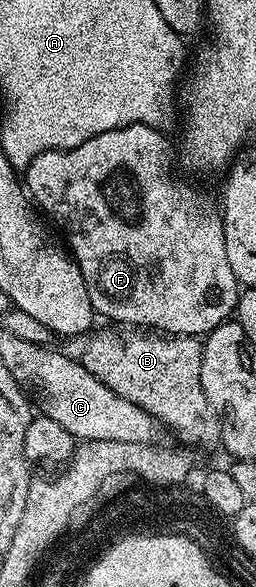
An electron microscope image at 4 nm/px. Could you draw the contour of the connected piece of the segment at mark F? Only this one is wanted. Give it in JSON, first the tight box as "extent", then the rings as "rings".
{"extent":[23,123,239,336],"rings":[[[145,123],[131,124],[123,128],[115,128],[111,132],[103,132],[99,136],[91,136],[91,140],[83,140],[70,150],[48,150],[23,171],[23,182],[27,193],[34,203],[46,215],[57,221],[56,229],[65,233],[64,245],[76,262],[79,272],[83,272],[83,284],[87,284],[87,296],[91,296],[91,304],[98,315],[110,318],[113,322],[122,322],[125,328],[152,328],[166,336],[204,336],[210,334],[219,324],[230,321],[237,309],[239,283],[235,272],[231,272],[231,263],[227,260],[225,247],[225,229],[221,223],[222,211],[204,194],[185,182],[180,182],[173,175],[173,158],[169,155],[169,142],[156,126]]]}

